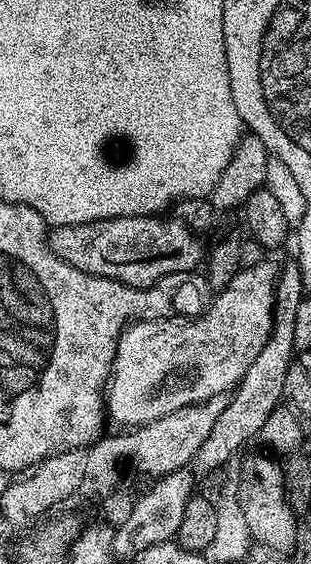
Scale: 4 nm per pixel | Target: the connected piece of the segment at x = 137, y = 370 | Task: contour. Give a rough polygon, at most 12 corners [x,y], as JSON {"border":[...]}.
{"border":[[280,265],[205,311],[124,328],[105,404],[124,429],[230,393],[271,333]]}

